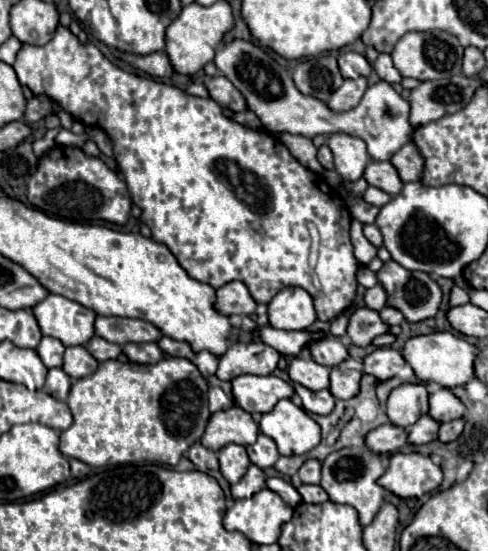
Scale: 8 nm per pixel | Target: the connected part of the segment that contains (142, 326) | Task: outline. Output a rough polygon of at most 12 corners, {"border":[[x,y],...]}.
{"border":[[96,316],[94,334],[120,346],[162,336],[144,320]]}

